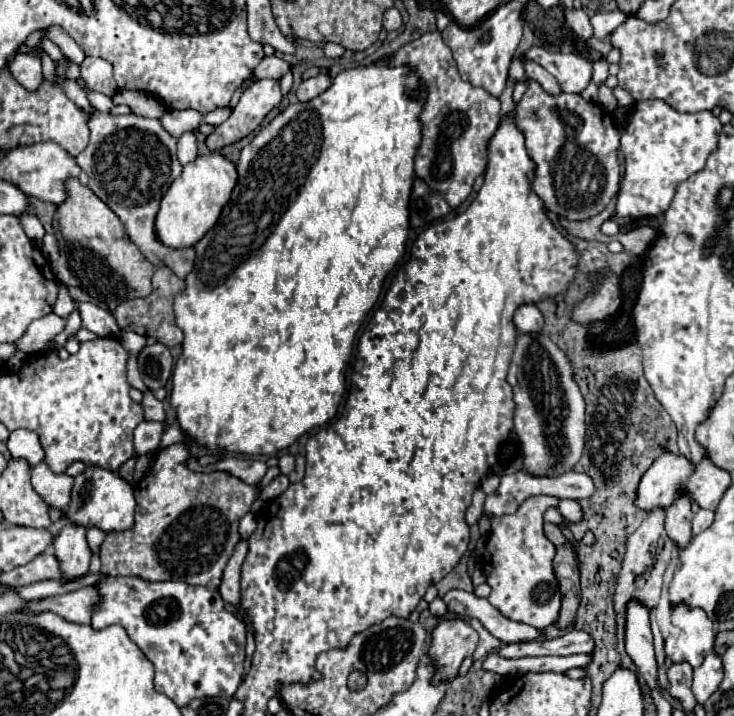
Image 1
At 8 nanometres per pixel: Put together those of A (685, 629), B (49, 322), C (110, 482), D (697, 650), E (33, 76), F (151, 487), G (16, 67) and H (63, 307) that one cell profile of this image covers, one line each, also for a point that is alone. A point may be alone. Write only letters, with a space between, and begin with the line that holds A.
A D
B
C
E G
F
H

